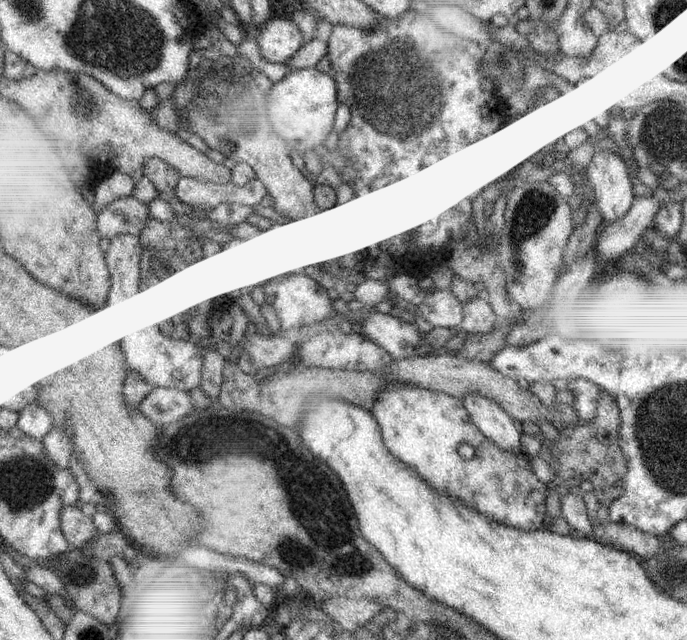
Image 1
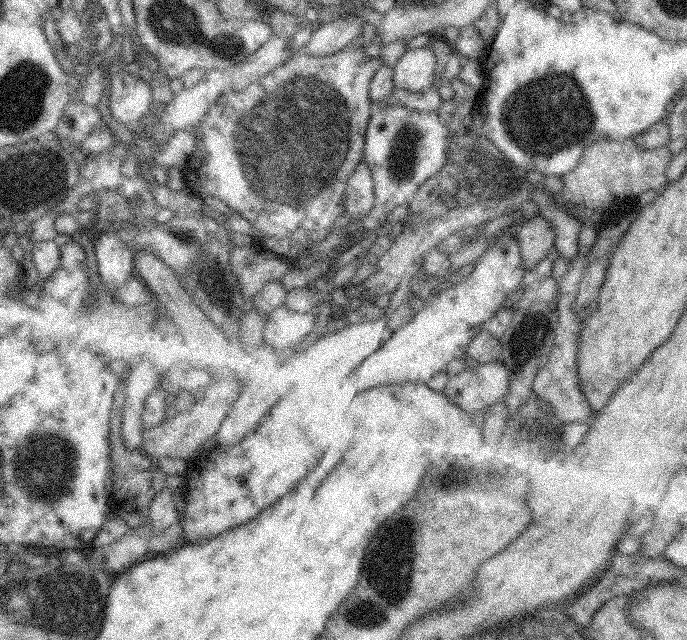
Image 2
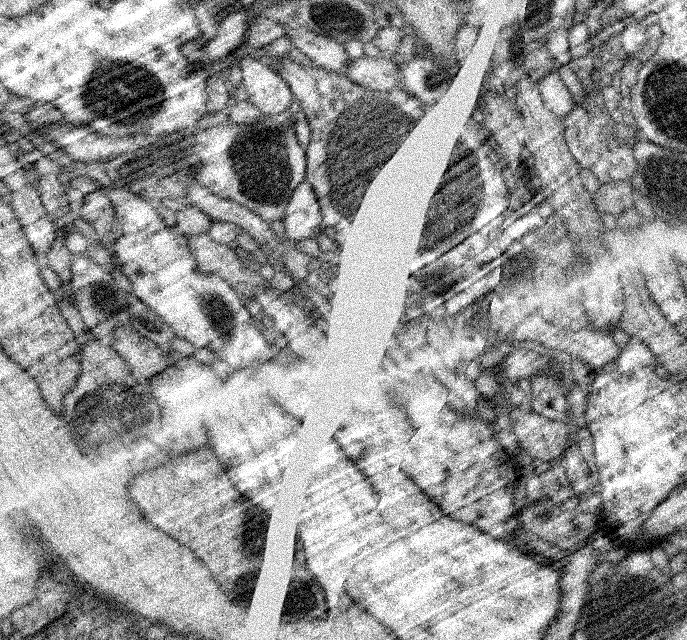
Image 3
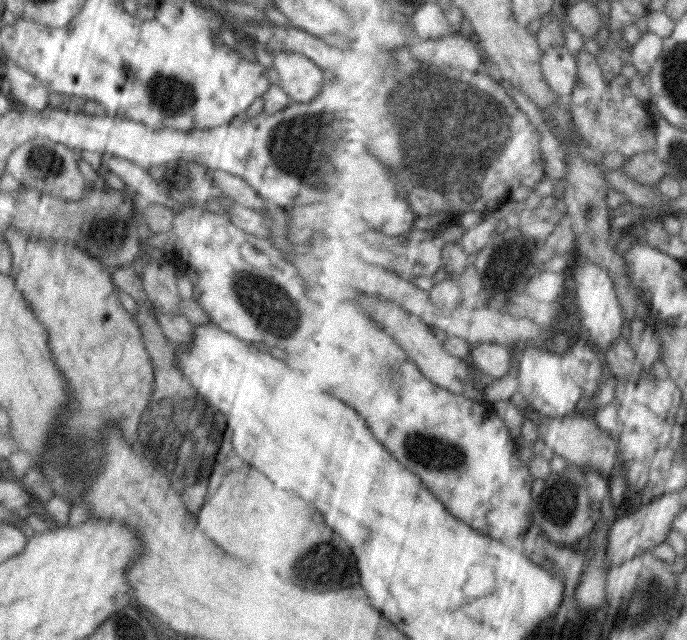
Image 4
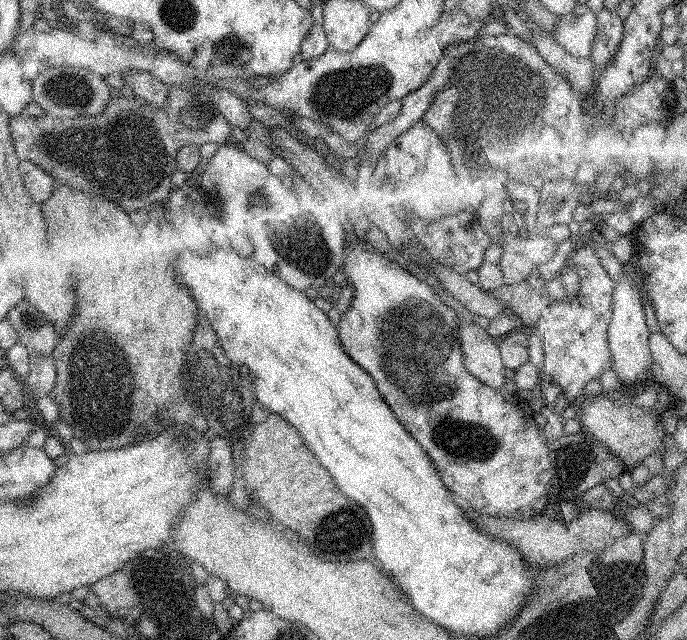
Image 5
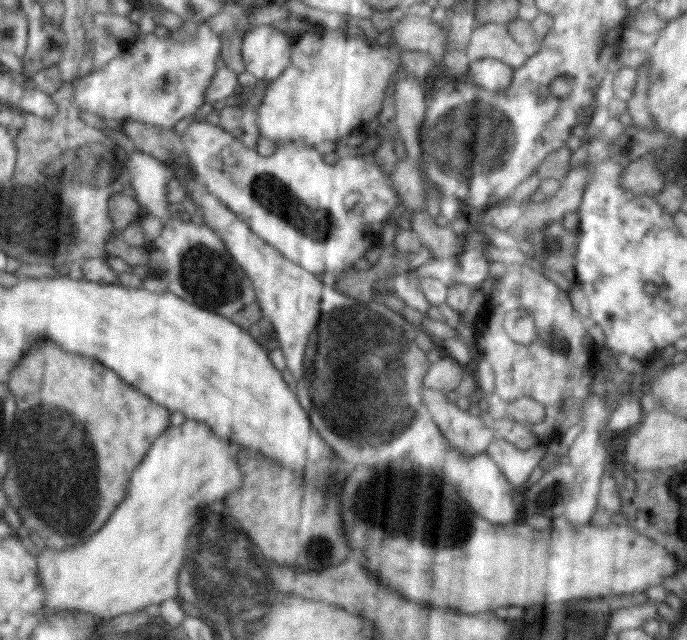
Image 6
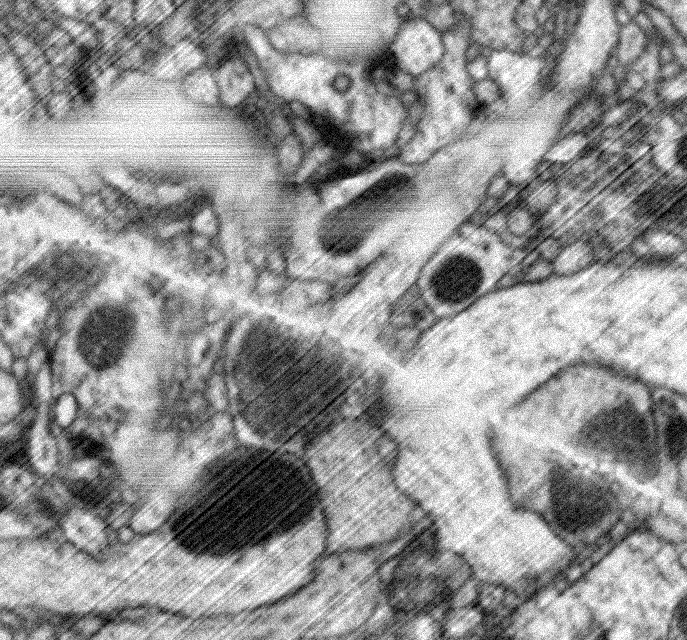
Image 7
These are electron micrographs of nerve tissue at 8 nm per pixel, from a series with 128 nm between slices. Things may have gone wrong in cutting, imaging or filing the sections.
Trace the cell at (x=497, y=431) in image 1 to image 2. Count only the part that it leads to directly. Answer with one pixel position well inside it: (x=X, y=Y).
(x=442, y=331)

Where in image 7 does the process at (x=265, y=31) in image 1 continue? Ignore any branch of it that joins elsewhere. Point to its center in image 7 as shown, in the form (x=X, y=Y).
(x=418, y=47)

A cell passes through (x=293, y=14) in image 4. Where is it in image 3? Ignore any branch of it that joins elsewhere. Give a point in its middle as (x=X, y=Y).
(x=324, y=53)

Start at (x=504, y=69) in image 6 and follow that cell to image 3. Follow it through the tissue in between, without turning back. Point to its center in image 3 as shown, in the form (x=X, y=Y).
(x=555, y=97)

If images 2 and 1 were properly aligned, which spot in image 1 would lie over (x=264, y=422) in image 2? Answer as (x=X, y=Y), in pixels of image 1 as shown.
(x=454, y=395)

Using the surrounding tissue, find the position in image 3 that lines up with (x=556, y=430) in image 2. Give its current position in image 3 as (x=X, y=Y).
(x=84, y=403)

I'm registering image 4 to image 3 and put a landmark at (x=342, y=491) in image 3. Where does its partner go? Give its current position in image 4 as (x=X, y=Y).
(x=368, y=462)

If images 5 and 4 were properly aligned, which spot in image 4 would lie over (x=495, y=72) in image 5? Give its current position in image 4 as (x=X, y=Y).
(x=465, y=112)

